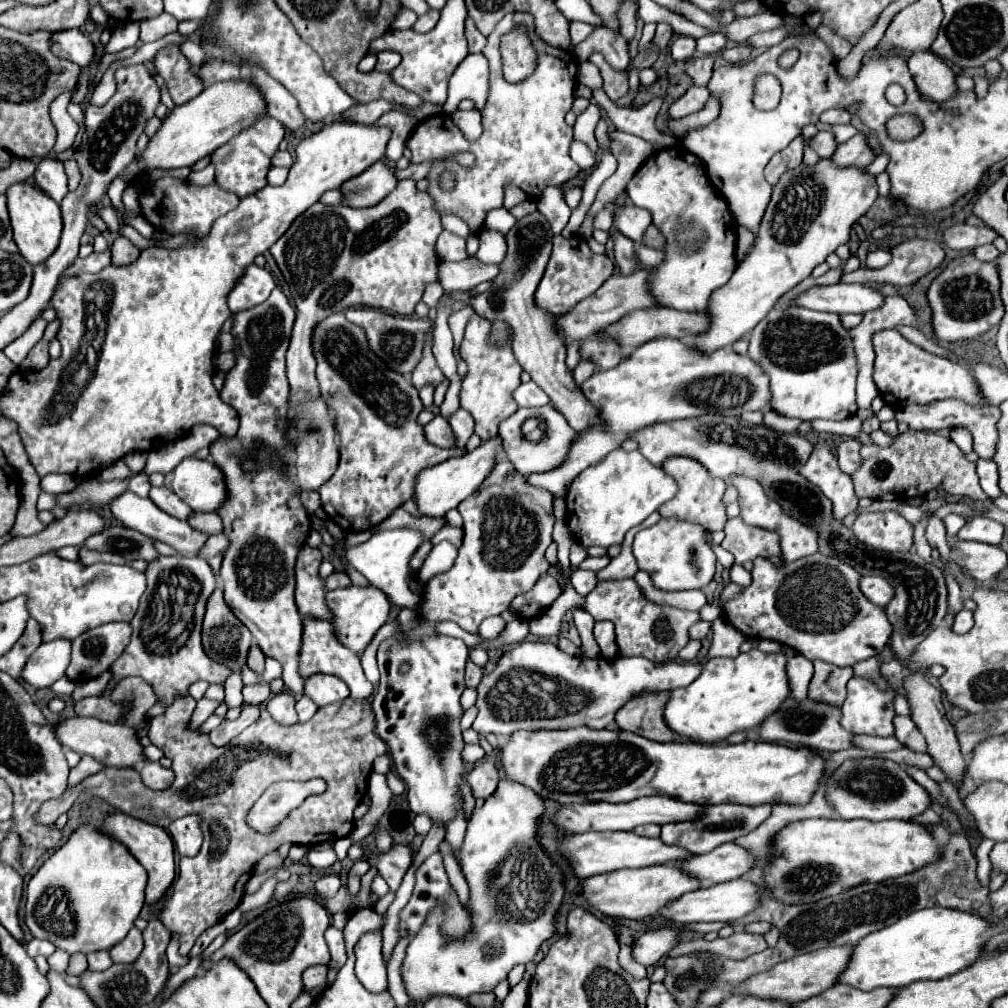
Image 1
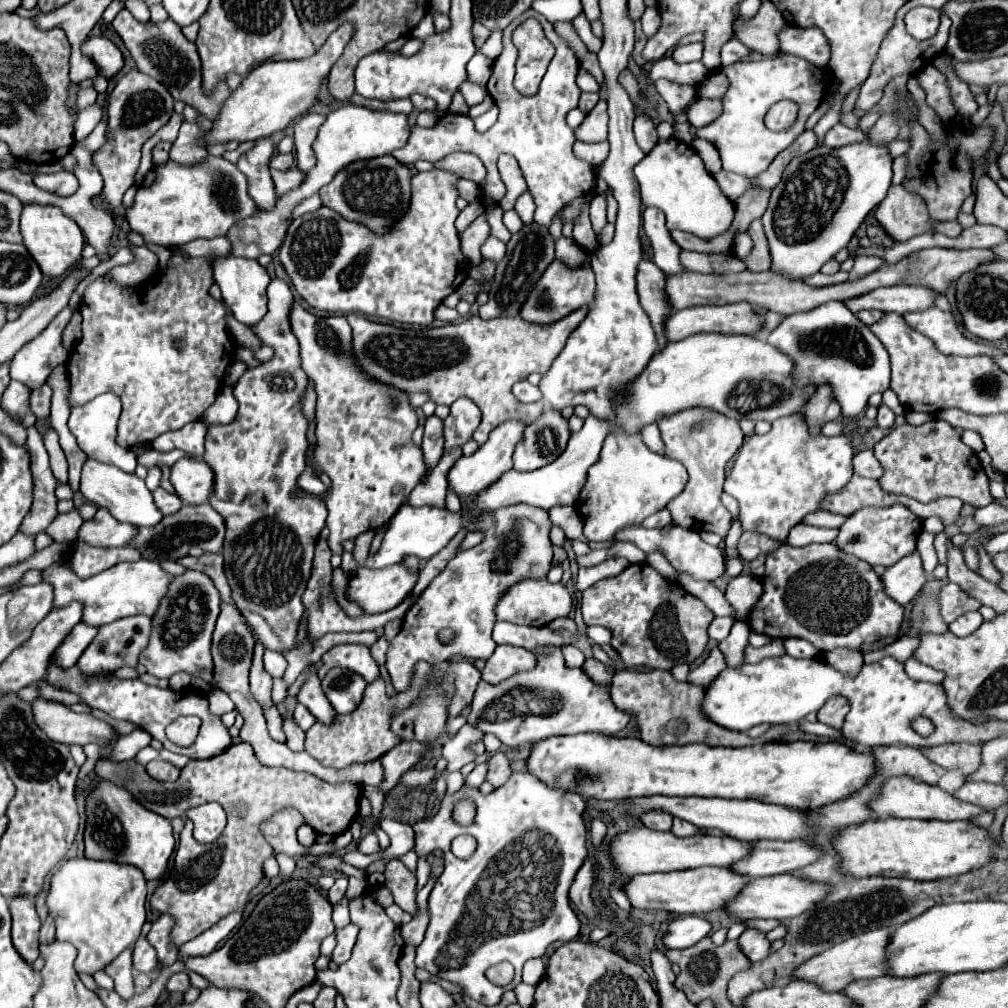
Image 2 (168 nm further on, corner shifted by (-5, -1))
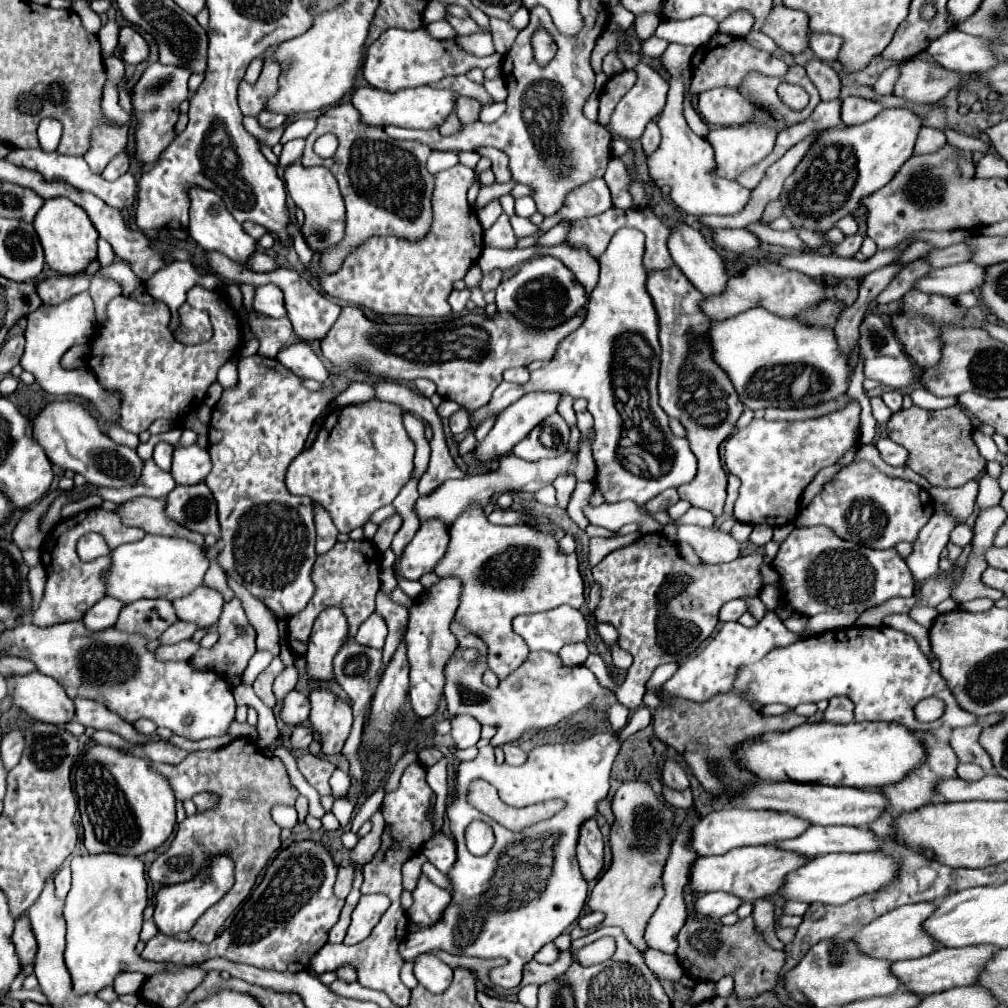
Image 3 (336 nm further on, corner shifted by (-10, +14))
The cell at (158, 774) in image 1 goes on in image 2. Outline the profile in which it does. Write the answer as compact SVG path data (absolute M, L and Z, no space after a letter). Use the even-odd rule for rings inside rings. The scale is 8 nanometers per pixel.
M160 758L152 760L150 764L146 764L146 772L154 780L160 780L160 782L174 782L180 776L180 770L176 766L172 766L170 762L164 762Z

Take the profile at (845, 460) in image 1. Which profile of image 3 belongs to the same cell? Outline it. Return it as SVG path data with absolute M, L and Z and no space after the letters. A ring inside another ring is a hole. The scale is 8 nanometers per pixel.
M879 439L875 445L877 445L883 461L887 461L889 465L893 465L893 467L903 467L903 465L907 465L909 451L907 451L905 447L893 443L891 439Z

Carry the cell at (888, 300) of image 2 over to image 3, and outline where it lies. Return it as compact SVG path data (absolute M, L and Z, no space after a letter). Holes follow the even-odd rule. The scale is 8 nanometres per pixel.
M967 261L963 265L953 265L947 269L933 269L929 275L917 281L915 287L935 295L957 297L959 293L977 291L985 283L985 273L987 267Z

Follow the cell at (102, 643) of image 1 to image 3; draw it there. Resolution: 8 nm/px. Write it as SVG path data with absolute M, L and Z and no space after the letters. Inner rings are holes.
M139 599L129 603L119 621L115 623L117 629L127 633L145 633L147 639L159 639L161 633L177 621L173 603L167 599Z

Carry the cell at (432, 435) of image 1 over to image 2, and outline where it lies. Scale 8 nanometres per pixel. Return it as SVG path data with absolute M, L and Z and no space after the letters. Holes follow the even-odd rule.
M430 416L424 422L422 450L424 450L424 460L430 472L444 452L444 420L440 420L438 416Z

